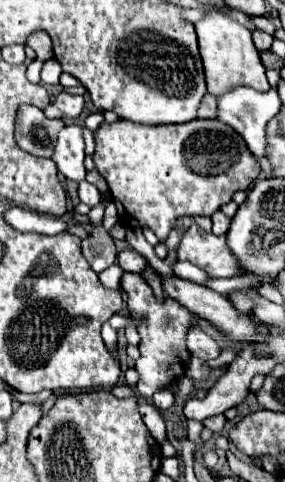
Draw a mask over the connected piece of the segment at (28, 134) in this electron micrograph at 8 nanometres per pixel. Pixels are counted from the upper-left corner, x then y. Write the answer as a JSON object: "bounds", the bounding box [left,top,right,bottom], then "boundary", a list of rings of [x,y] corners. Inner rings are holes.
{"bounds":[16,106,64,158],"boundary":[[[20,106],[16,116],[16,142],[28,154],[52,158],[54,142],[62,128],[64,120],[50,120],[36,106]]]}

